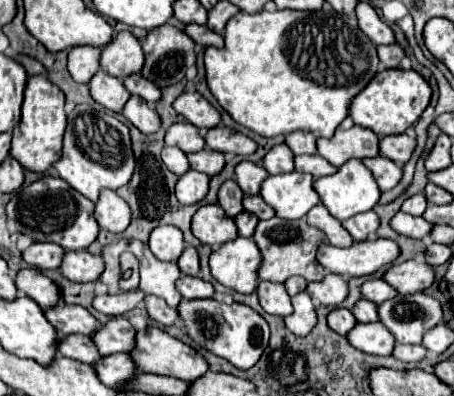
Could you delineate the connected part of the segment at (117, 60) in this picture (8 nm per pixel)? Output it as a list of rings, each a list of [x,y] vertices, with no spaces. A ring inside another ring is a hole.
[[[120,32],[104,50],[100,58],[102,70],[116,78],[126,78],[136,74],[144,66],[144,52],[136,36],[130,32]]]

